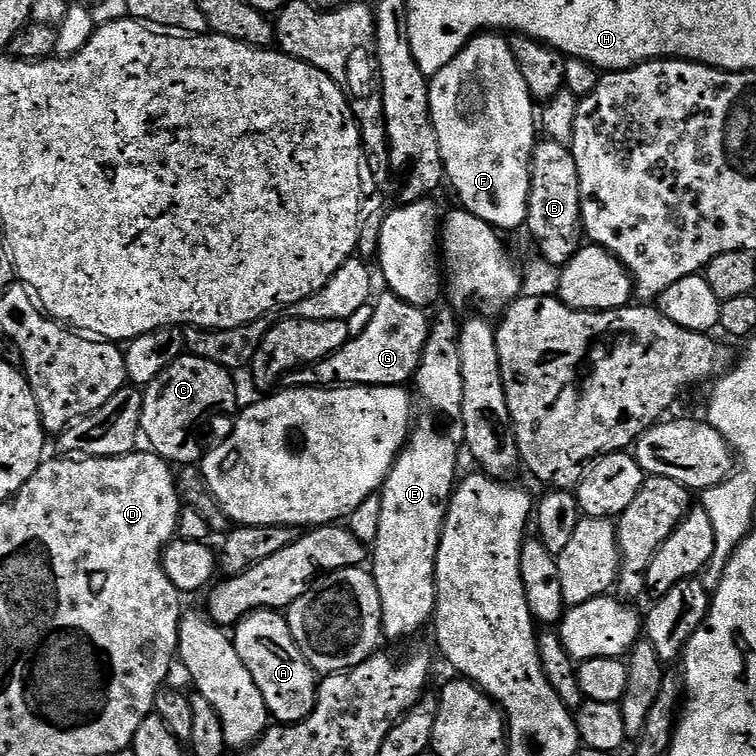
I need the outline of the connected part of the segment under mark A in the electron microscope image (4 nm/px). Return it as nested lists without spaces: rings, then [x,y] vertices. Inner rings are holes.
[[[261,610],[245,616],[235,625],[234,643],[238,658],[242,658],[250,678],[262,690],[269,717],[276,724],[297,724],[312,713],[318,695],[318,674],[298,650],[287,619],[279,611]]]

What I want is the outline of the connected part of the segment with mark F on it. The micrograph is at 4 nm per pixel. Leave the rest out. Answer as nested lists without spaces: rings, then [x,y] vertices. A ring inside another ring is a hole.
[[[477,34],[473,36],[466,47],[450,63],[442,66],[442,70],[438,70],[438,74],[431,77],[428,85],[428,109],[432,115],[432,125],[438,138],[438,150],[442,154],[444,174],[447,183],[449,185],[452,183],[457,196],[460,198],[459,207],[476,215],[495,230],[503,230],[502,228],[523,229],[528,218],[528,194],[532,181],[532,149],[538,143],[538,108],[532,99],[530,90],[526,90],[526,82],[522,79],[522,70],[518,70],[518,62],[512,53],[511,43],[500,34]]]

